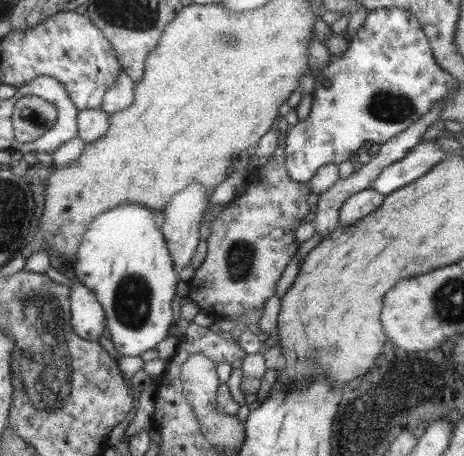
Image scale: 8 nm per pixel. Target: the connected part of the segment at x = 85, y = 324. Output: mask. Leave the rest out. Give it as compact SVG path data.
M70 275L71 325L81 339L99 342L106 328L106 317L96 296Z

